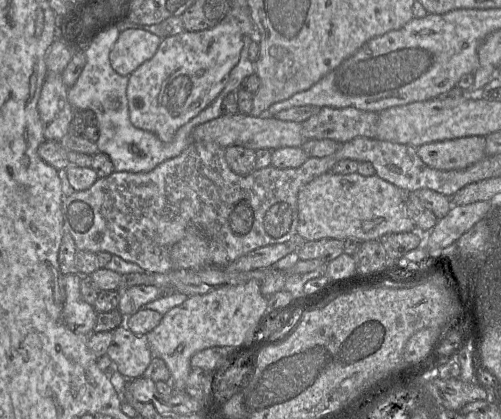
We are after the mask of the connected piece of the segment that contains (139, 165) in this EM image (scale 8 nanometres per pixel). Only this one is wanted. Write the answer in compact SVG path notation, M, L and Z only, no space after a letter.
M120 24L101 33L84 51L86 64L74 86L68 90L68 99L74 109L92 110L98 120L97 127L100 136L96 144L100 152L107 154L116 172L150 172L160 163L180 155L191 143L192 132L195 127L218 118L223 114L221 106L224 98L242 87L245 78L255 74L255 64L248 58L248 49L252 40L248 35L243 35L244 46L240 53L237 65L230 71L228 81L216 99L202 110L197 116L183 125L176 132L169 143L162 142L157 135L136 128L130 121L127 86L129 77L119 75L111 66L109 54L117 41Z

